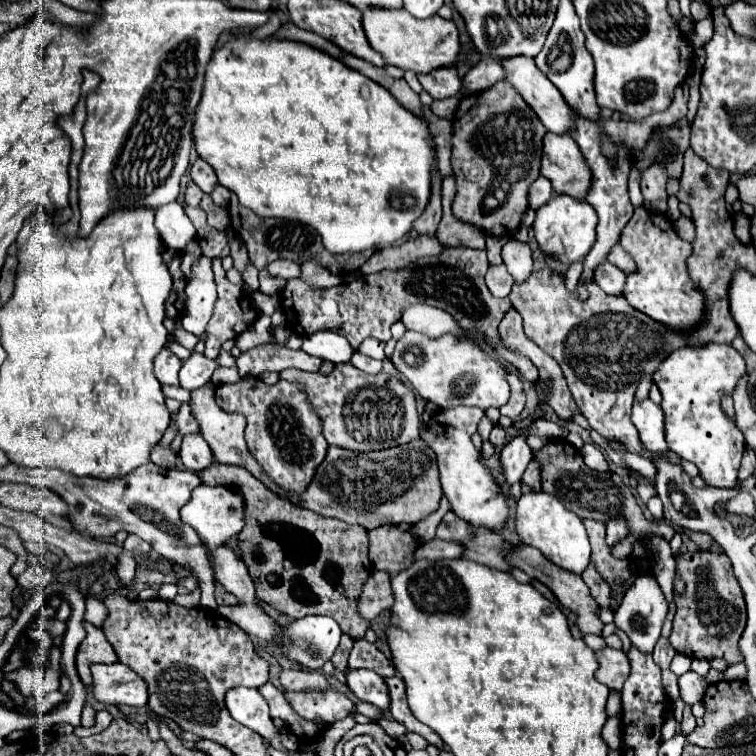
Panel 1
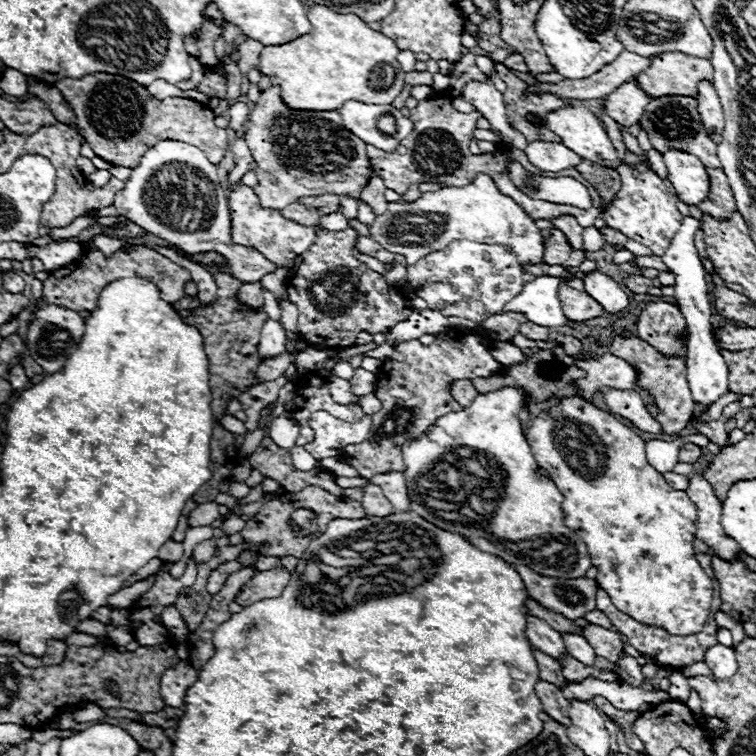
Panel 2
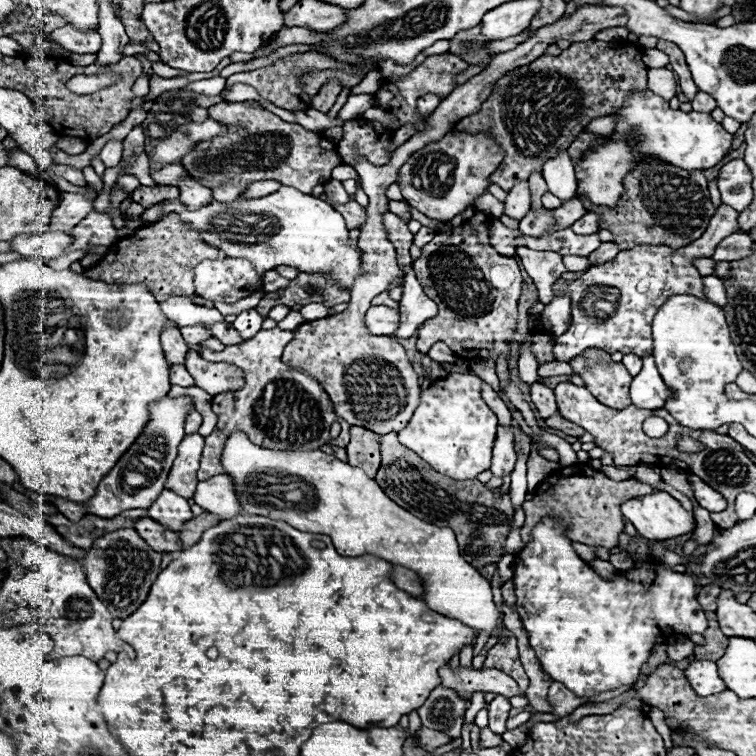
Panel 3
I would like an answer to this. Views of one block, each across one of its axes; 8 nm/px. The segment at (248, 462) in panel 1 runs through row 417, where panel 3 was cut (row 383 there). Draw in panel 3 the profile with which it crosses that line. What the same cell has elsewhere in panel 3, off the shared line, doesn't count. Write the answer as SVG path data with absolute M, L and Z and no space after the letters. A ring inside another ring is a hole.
M188 350L184 364L194 378L194 384L212 396L216 396L218 392L242 388L242 372L230 368L230 364L206 362L198 356L196 350Z

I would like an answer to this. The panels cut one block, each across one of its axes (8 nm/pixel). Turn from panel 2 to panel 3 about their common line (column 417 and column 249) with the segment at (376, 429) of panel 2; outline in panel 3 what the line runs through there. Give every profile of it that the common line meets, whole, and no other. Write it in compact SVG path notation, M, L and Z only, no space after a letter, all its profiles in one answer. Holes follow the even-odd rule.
M260 330L254 338L226 346L220 352L214 352L206 346L198 346L198 352L204 360L210 362L226 362L244 372L244 388L238 392L222 392L212 398L212 410L218 416L216 430L206 436L206 446L202 452L200 468L198 468L198 480L208 480L210 476L226 472L222 468L222 450L232 432L246 432L248 438L268 450L318 450L324 444L334 444L340 448L346 448L350 442L350 424L346 424L342 418L334 414L334 406L330 398L326 396L324 388L312 378L306 376L302 370L294 370L286 364L282 364L280 356L284 346L292 340L290 330ZM332 422L342 424L342 434L338 438L330 438L330 426Z

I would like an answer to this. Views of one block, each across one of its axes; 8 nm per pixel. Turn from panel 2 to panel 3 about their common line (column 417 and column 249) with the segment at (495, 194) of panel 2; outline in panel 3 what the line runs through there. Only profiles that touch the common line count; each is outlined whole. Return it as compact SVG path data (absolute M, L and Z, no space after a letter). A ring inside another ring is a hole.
M280 186L278 192L256 200L234 200L230 204L214 200L194 212L176 200L166 200L162 212L178 212L192 228L210 232L202 234L208 244L214 244L226 256L250 260L258 274L276 266L292 266L306 274L322 274L344 290L350 290L362 274L362 252L350 240L344 218L328 202L290 186Z

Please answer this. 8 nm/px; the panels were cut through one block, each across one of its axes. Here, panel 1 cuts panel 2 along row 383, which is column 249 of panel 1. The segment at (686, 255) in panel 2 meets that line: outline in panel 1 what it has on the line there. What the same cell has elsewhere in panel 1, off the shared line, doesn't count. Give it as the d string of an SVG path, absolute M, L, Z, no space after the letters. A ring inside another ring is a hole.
M232 688L226 692L226 708L236 718L236 722L248 726L266 740L280 738L282 746L288 750L298 750L298 738L290 732L282 732L274 726L268 704L256 688Z

